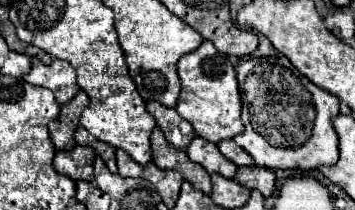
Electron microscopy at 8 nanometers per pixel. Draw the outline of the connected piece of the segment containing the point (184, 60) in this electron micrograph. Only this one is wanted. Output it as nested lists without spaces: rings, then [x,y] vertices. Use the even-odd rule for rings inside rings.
[[[204,41],[196,51],[180,57],[176,67],[178,67],[178,77],[182,81],[182,91],[176,111],[182,119],[192,123],[198,137],[220,143],[244,131],[244,123],[240,119],[242,99],[238,91],[236,71],[224,53],[216,51],[216,47],[210,41]]]

